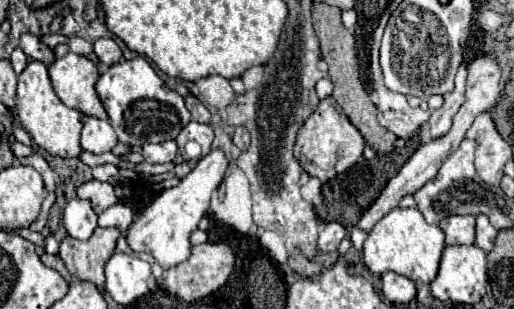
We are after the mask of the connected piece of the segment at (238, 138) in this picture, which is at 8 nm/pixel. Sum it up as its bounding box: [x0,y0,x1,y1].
[233,126,251,152]

